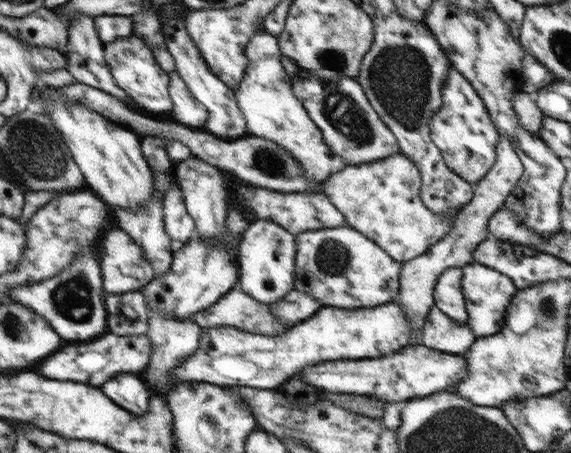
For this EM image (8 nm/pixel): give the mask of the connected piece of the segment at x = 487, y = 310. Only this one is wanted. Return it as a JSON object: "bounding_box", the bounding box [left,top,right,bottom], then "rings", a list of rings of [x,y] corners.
{"bounding_box":[465,262,518,337],"rings":[[[472,262],[466,266],[466,299],[465,304],[470,305],[469,325],[477,337],[488,337],[501,331],[505,325],[508,307],[513,297],[518,292],[517,286],[513,284],[513,278],[502,272],[492,269],[490,266],[482,265],[480,262]]]}

